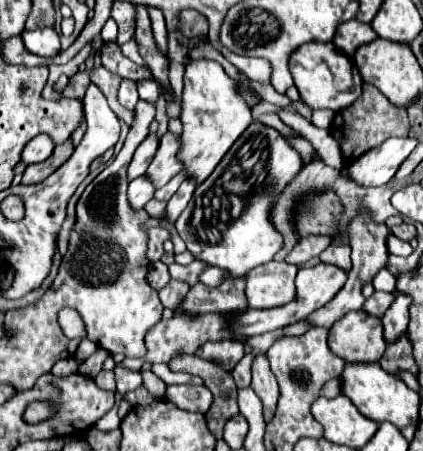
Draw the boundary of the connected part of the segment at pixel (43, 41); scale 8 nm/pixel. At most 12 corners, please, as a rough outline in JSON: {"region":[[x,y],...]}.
{"region":[[53,27],[23,31],[23,45],[39,57],[61,49]]}

